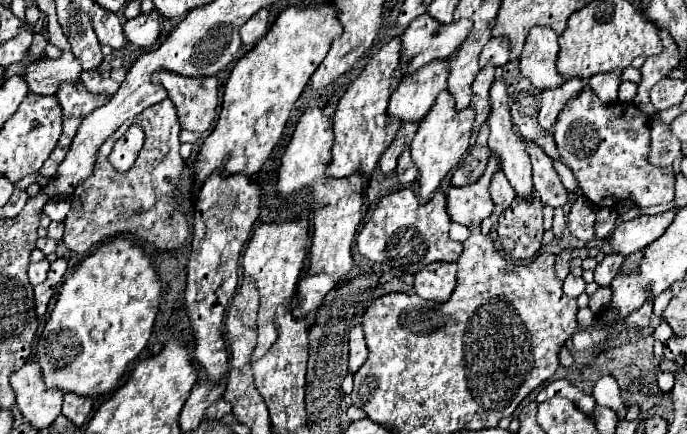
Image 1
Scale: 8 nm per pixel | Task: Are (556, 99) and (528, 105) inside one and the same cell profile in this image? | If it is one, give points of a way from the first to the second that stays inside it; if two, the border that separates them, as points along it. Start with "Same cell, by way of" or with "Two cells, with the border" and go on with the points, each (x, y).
Two cells, with the border (541, 91), (542, 103), (539, 107), (538, 122), (539, 125), (542, 126), (542, 128), (547, 133), (553, 133)

